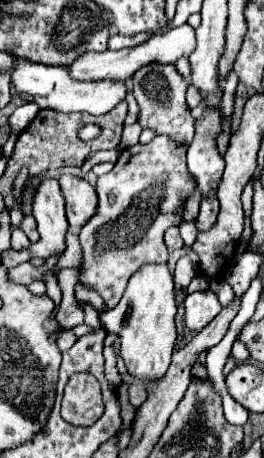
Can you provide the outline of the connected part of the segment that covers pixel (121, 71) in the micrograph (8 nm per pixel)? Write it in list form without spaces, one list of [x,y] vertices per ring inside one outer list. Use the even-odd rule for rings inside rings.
[[[181,24],[177,28],[171,28],[163,34],[151,36],[147,42],[133,46],[133,48],[121,48],[121,50],[105,50],[105,52],[87,52],[75,64],[69,66],[71,76],[75,80],[129,80],[133,74],[153,62],[159,64],[175,64],[179,58],[189,58],[189,54],[195,50],[195,28],[189,24]]]

